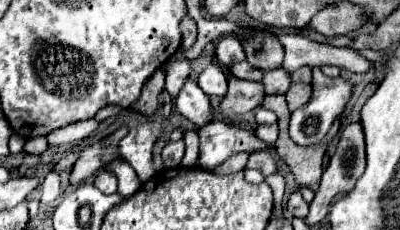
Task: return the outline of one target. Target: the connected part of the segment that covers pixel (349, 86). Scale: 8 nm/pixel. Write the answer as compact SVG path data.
M319 67L313 69L313 83L311 85L313 85L311 99L303 107L299 107L291 113L289 135L297 145L317 145L317 143L321 143L323 137L327 135L327 131L331 129L333 121L343 115L345 105L351 99L351 93L353 93L353 83L349 79L343 79L343 77L331 79L331 77L323 75L323 71Z

